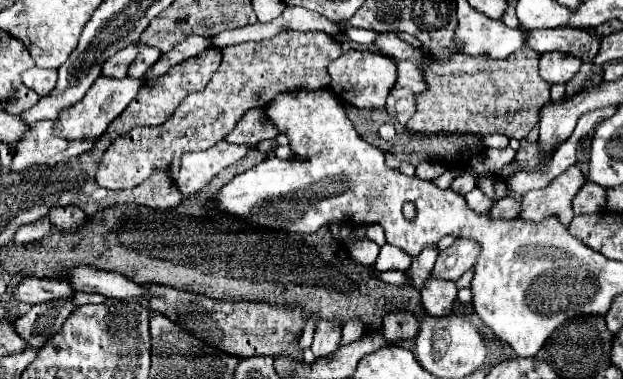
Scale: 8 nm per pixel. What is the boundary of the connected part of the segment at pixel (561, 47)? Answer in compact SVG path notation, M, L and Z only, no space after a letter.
M560 27L560 29L538 29L530 31L530 39L526 39L526 47L536 53L546 51L562 51L570 55L578 55L584 63L592 63L600 45L598 35L590 35L580 29Z

